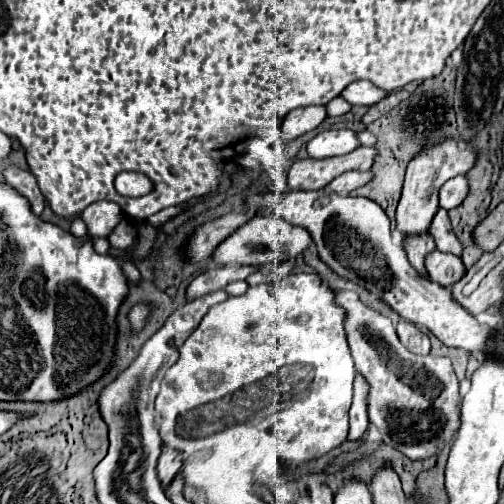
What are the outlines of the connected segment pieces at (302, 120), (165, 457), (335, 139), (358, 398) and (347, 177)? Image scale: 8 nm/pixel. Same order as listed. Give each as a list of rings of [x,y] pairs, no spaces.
[[[324,106],[296,108],[284,118],[280,132],[282,132],[282,136],[288,136],[288,140],[296,140],[298,136],[312,132],[324,118],[326,118]]]
[[[162,448],[160,460],[158,460],[158,478],[164,486],[168,486],[182,470],[182,460],[178,456],[178,452]]]
[[[324,130],[308,142],[308,154],[312,158],[330,158],[348,154],[358,146],[358,134],[352,130]]]
[[[356,376],[354,380],[354,402],[350,408],[350,430],[348,430],[348,440],[356,442],[364,436],[368,430],[368,416],[366,416],[366,394],[368,394],[368,384],[362,376]]]
[[[354,170],[354,172],[344,172],[342,176],[334,178],[334,180],[326,186],[326,190],[338,192],[338,194],[350,194],[352,190],[368,184],[368,182],[370,182],[370,176],[372,176],[370,170],[368,170],[368,172],[358,172],[358,170]]]

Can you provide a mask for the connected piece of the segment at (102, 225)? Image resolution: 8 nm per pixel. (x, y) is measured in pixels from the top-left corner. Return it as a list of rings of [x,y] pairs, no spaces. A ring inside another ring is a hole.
[[[110,201],[94,202],[84,210],[84,222],[88,224],[90,236],[108,236],[120,218],[120,206]]]

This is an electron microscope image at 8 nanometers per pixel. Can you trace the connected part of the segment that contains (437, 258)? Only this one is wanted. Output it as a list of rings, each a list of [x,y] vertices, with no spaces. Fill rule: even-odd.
[[[434,250],[430,256],[426,256],[424,266],[426,266],[430,280],[438,282],[440,286],[452,286],[464,276],[462,260],[458,256],[442,254],[438,250]]]

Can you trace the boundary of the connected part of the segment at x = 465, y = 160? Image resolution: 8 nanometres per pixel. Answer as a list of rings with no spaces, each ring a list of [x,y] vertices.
[[[446,140],[442,144],[436,144],[434,148],[422,148],[422,152],[418,152],[418,156],[414,156],[414,160],[408,164],[408,170],[406,170],[404,190],[402,190],[398,210],[396,210],[398,232],[400,234],[426,232],[430,226],[430,220],[438,212],[438,190],[440,190],[440,186],[458,174],[470,172],[470,168],[474,168],[474,160],[478,160],[477,155],[477,148],[460,150],[454,140]]]

